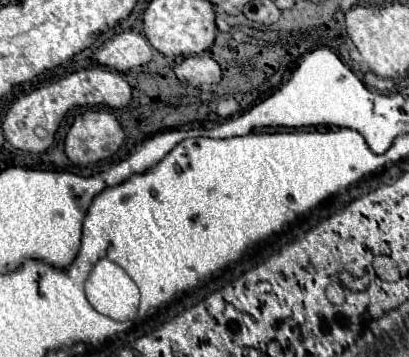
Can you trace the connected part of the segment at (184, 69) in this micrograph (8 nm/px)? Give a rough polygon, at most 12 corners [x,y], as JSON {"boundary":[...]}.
{"boundary":[[187,56],[175,76],[199,88],[219,84],[221,68],[209,56]]}

